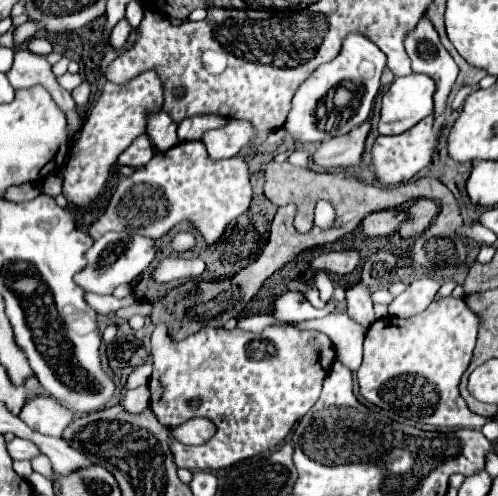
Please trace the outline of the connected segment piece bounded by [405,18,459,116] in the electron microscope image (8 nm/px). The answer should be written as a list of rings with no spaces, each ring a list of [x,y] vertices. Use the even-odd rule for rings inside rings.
[[[421,18],[417,28],[407,36],[405,50],[411,58],[413,70],[429,76],[435,82],[433,100],[435,100],[435,116],[439,116],[447,106],[451,86],[459,72],[455,60],[439,42],[433,24],[425,18]]]

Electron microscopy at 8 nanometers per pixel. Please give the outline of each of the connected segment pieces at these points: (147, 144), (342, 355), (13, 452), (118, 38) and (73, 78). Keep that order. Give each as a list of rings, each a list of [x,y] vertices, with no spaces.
[[[141,134],[133,140],[133,144],[119,156],[119,164],[123,166],[131,166],[131,168],[141,168],[143,164],[147,164],[147,160],[151,160],[155,156],[151,140],[147,134]]]
[[[339,310],[319,320],[301,322],[299,328],[317,328],[319,332],[327,334],[331,342],[335,344],[337,358],[347,366],[351,372],[355,372],[361,366],[361,346],[365,338],[365,328],[357,322],[353,322],[347,312]]]
[[[13,438],[11,442],[5,442],[5,448],[13,460],[31,460],[33,456],[41,454],[35,444],[31,444],[29,440],[23,440],[23,438]]]
[[[123,18],[117,22],[117,26],[111,30],[111,46],[113,48],[121,48],[127,42],[127,36],[131,32],[131,24]]]
[[[65,72],[63,76],[59,76],[59,78],[57,78],[57,82],[59,82],[59,84],[61,84],[65,90],[69,90],[69,92],[71,92],[75,86],[79,86],[79,84],[83,82],[83,78],[81,78],[79,74],[71,74],[71,72]]]

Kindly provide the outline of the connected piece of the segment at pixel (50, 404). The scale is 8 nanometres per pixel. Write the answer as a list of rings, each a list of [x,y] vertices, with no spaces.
[[[35,396],[27,400],[23,406],[19,418],[33,430],[55,436],[55,428],[65,428],[73,420],[73,412],[67,412],[67,408],[61,408],[53,398]]]

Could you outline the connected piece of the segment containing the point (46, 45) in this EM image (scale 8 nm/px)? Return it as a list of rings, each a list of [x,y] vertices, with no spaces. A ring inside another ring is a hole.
[[[35,36],[35,38],[29,38],[27,40],[27,48],[35,54],[41,54],[41,56],[47,56],[53,48],[51,48],[51,42],[43,36]]]

